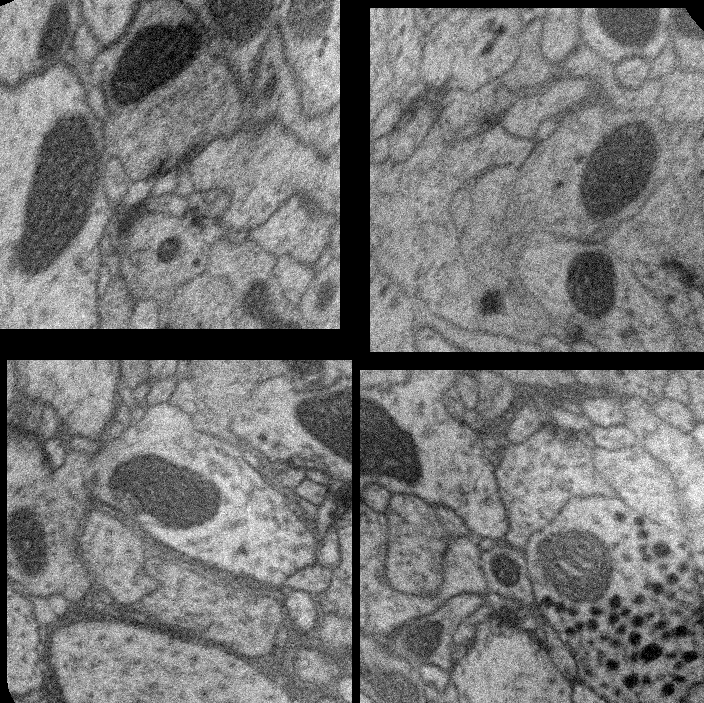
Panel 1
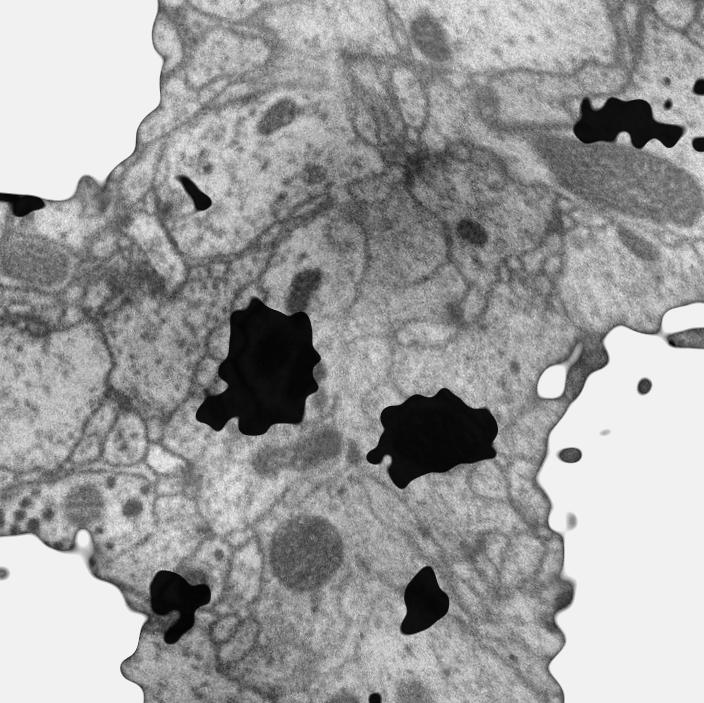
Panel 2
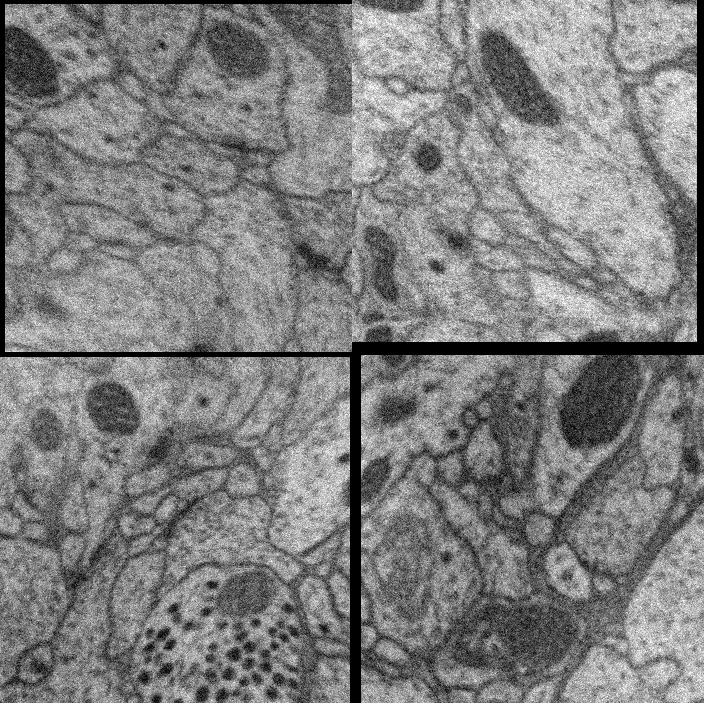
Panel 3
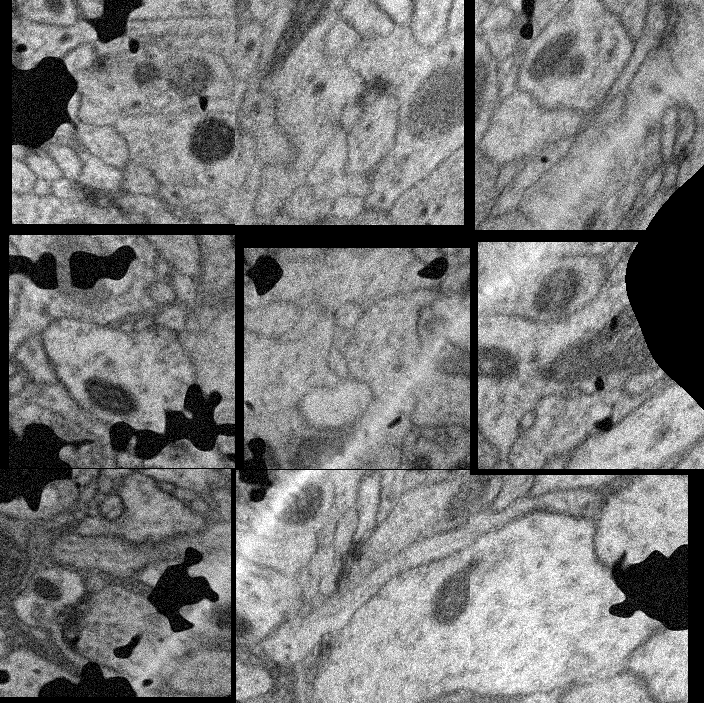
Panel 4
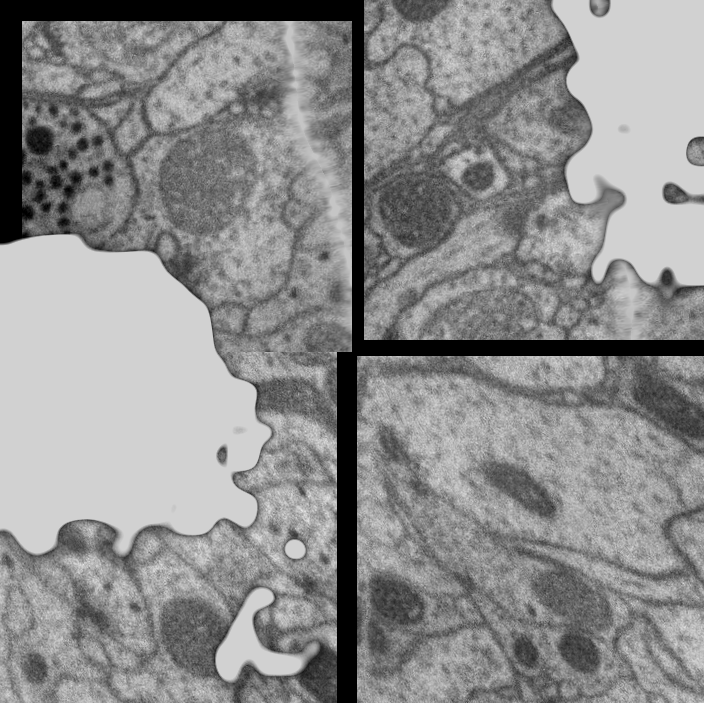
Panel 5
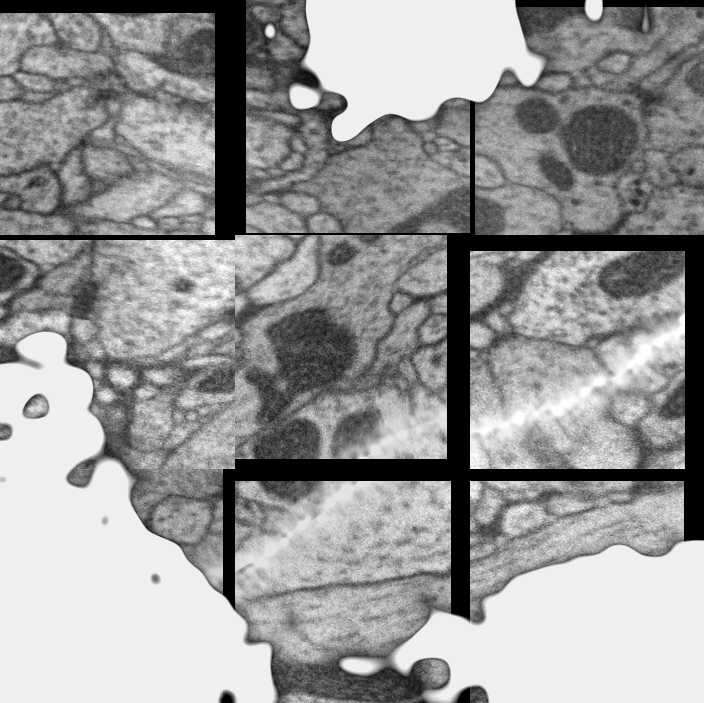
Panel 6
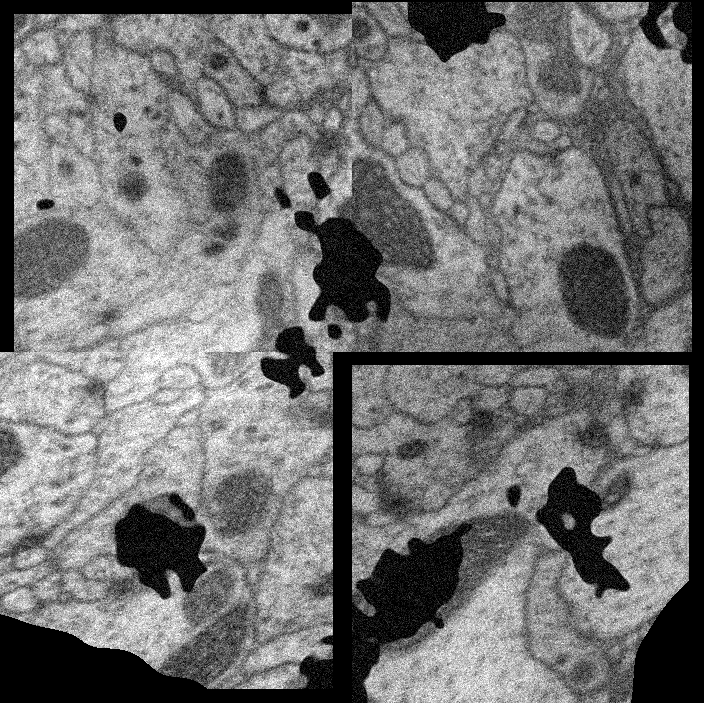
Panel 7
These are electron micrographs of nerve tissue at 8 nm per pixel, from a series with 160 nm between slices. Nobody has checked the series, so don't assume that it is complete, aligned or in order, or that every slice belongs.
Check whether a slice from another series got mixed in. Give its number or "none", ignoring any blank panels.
6

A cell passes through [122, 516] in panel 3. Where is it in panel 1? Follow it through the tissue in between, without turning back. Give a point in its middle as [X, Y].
[608, 412]

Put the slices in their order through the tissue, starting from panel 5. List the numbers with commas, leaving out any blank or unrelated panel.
5, 4, 3, 1, 7, 2

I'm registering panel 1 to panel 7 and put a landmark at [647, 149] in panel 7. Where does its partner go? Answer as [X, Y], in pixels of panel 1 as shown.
[203, 636]

